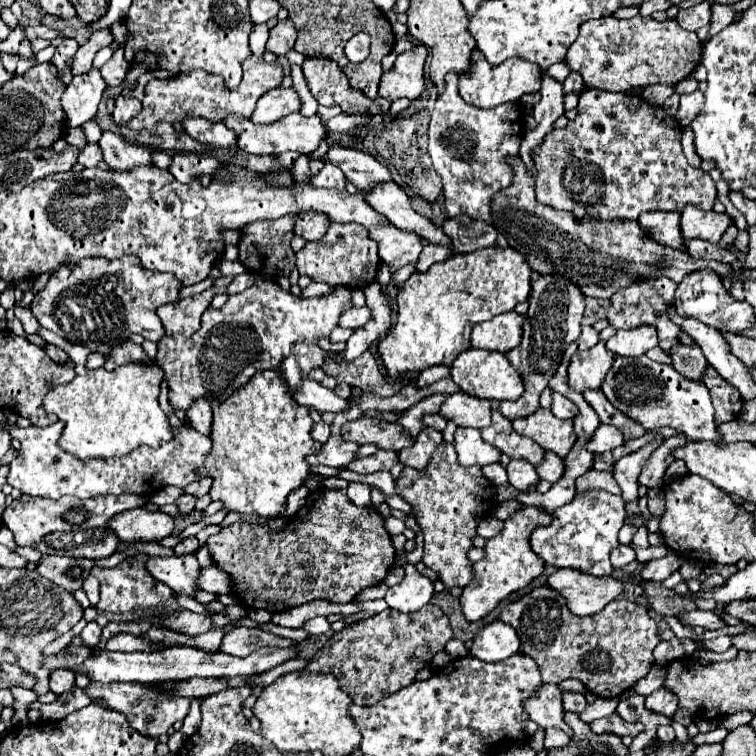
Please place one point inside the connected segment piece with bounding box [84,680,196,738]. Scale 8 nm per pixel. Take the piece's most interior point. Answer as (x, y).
(151, 711)

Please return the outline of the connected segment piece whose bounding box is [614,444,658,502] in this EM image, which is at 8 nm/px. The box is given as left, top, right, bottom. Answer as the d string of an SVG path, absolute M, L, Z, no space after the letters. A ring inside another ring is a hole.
M648 444L624 458L620 458L614 464L614 478L618 482L618 486L622 488L620 498L624 502L634 502L638 500L638 476L642 472L644 462L648 460L648 456L658 448L658 444Z

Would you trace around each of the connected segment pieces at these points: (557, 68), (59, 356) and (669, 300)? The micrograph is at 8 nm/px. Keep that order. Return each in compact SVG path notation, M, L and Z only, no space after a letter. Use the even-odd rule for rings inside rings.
M559 62L550 66L550 68L547 69L547 73L558 82L563 83L569 75L570 69L566 66L565 62Z
M46 344L46 354L54 360L54 362L58 362L58 364L66 364L68 362L68 354L64 352L64 350L60 350L58 346L54 346L54 344Z
M650 278L650 280L642 280L636 282L620 292L614 294L612 298L612 306L608 308L608 322L614 328L636 328L642 324L652 324L658 328L658 338L660 338L660 348L670 354L670 350L674 350L674 346L680 344L680 332L682 328L678 324L674 324L668 316L668 308L674 304L674 292L676 292L678 284L670 282L670 278Z

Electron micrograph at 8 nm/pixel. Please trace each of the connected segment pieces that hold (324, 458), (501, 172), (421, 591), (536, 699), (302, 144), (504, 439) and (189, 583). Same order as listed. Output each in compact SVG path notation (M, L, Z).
M350 400L350 410L346 414L336 414L334 416L330 440L322 446L320 454L308 456L310 466L342 466L344 468L344 466L348 466L356 458L356 452L358 452L360 446L344 442L342 436L340 436L340 428L342 428L344 422L356 420L358 416L362 416L362 410Z
M446 74L446 90L438 96L428 126L428 152L434 170L444 182L444 210L448 218L466 214L474 220L492 222L492 198L514 180L508 158L518 156L522 136L524 108L520 102L494 108L470 106L458 94L458 74Z
M400 550L397 554L402 556L405 571L404 580L400 584L392 586L386 592L384 600L388 602L390 608L404 612L404 614L410 614L410 612L416 612L430 602L430 598L434 594L434 586L432 586L430 578L418 574L412 564L405 562L405 550Z
M544 684L542 688L538 688L526 702L524 708L528 712L528 716L540 726L540 728L558 728L564 730L570 738L572 738L572 730L570 726L566 726L564 718L564 710L562 710L562 692L558 690L556 684Z
M300 112L290 114L288 118L282 118L274 124L252 124L248 118L240 118L240 116L230 116L224 120L224 124L234 130L238 134L238 146L240 150L248 152L248 154L282 154L288 150L294 150L298 154L310 154L314 150L318 150L320 142L326 140L326 130L322 126L322 118L318 114L306 118Z
M496 402L492 408L492 424L482 430L482 438L508 454L512 460L526 460L534 466L540 466L544 462L544 448L534 444L530 438L516 434L512 422L508 418L502 418Z
M172 556L172 558L148 558L146 568L150 574L170 586L180 596L194 598L200 590L198 576L200 566L196 566L194 556Z

